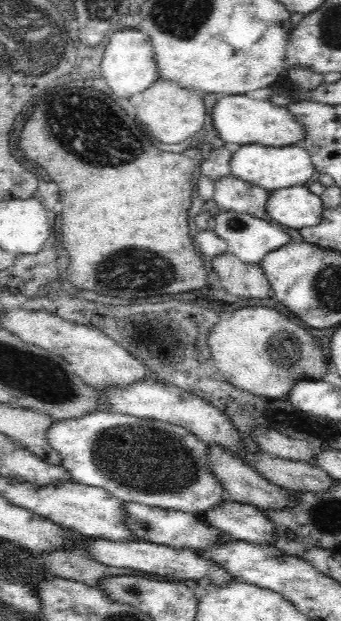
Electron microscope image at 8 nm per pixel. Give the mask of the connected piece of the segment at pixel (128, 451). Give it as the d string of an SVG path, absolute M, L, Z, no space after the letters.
M95 409L83 416L54 420L45 430L45 439L72 480L103 488L124 502L201 513L224 500L223 488L207 467L205 443L186 428Z

